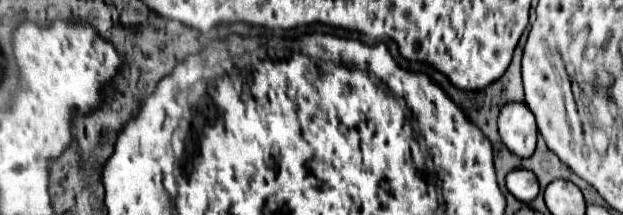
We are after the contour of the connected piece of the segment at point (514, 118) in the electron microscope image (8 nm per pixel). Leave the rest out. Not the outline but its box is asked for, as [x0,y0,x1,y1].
[499,103,537,157]

